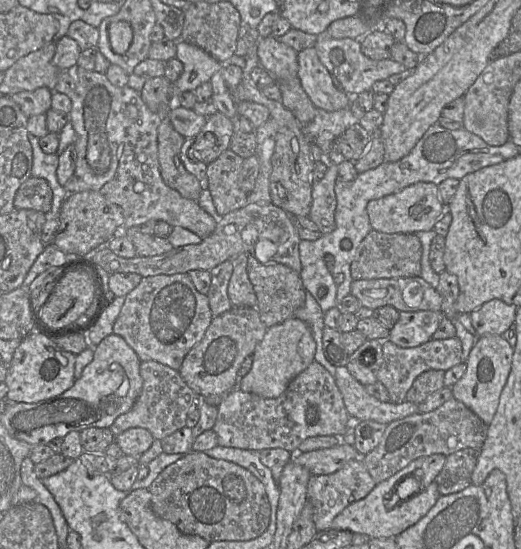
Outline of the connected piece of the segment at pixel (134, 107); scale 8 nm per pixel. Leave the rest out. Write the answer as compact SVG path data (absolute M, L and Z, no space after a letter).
M81 67L74 70L76 88L70 95L72 108L70 121L75 130L77 152L76 168L64 185L69 193L98 191L110 202L118 205L124 215L124 228L140 226L149 220L162 220L173 227L180 226L196 233L202 239L211 235L218 218L209 215L198 202L183 197L163 180L158 161L158 128L162 115L152 112L136 90L114 86L103 73L87 71Z

